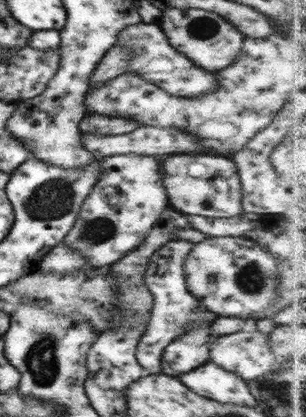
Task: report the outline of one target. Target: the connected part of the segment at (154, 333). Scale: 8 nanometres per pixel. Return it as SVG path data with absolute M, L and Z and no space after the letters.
M176 239L166 242L158 251L155 251L148 261L146 266L144 281L148 291L153 295L154 303L153 308L151 309L151 316L147 321L147 326L140 338L139 344L136 346L135 356L138 360L138 363L145 369L146 374L154 375L154 373L162 373L162 363L160 357L162 357L163 349L170 343L172 343L179 335L182 335L187 331L189 325L193 323L208 323L213 321L218 315L214 312L211 312L208 308L205 308L204 305L199 301L197 297L194 297L186 285L186 280L182 274L182 266L184 265L185 257L190 253L194 243L182 239Z

